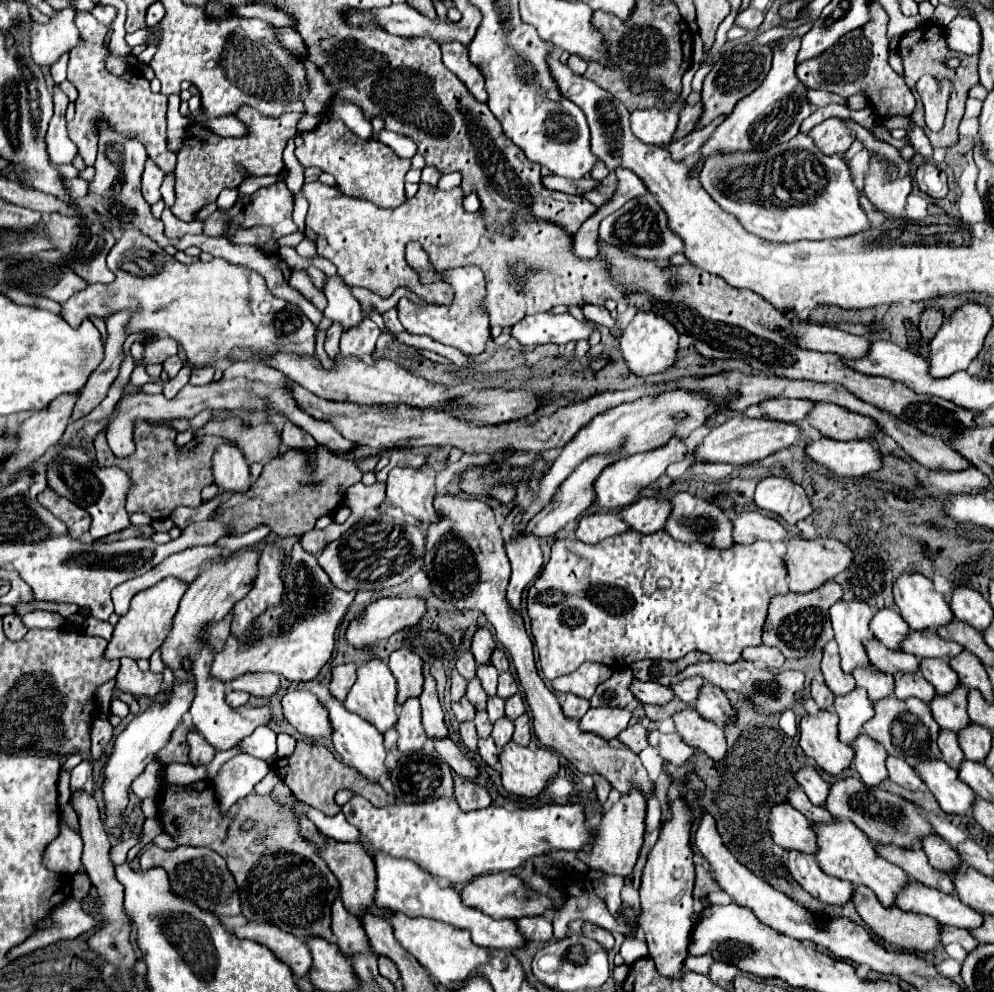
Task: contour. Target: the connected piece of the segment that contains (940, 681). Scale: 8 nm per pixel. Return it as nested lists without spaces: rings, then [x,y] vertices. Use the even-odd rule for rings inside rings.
[[[922,659],[920,661],[920,673],[922,673],[922,677],[926,681],[930,681],[934,685],[938,695],[948,695],[948,693],[952,693],[960,685],[958,675],[952,671],[948,661]]]

